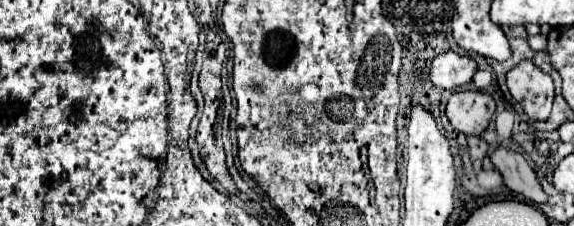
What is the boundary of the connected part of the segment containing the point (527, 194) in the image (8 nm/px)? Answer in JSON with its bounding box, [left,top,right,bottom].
[490,148,548,204]

